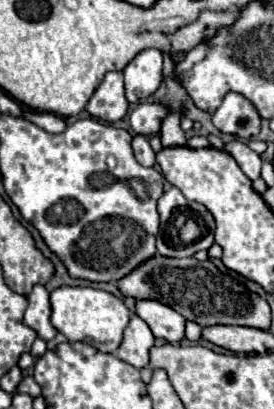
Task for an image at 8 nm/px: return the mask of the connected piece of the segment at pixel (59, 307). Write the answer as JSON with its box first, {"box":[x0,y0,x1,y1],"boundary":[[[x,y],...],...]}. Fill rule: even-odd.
{"box":[50,286,130,354],"boundary":[[[60,286],[50,292],[52,304],[52,326],[62,332],[70,342],[92,344],[100,352],[114,354],[122,342],[122,332],[130,322],[130,310],[110,292],[90,288],[90,286]]]}

